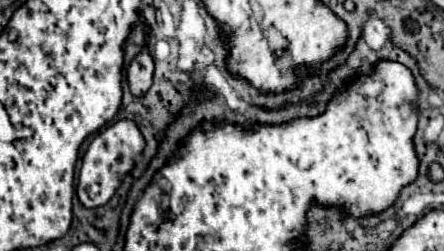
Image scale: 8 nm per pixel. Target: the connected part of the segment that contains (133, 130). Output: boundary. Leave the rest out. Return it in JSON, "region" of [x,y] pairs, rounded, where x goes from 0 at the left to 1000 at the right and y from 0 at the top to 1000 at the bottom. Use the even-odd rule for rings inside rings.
{"region":[[[293,474],[261,482],[257,498],[225,522],[182,629],[180,705],[176,705],[171,737],[171,777],[180,793],[180,809],[189,825],[225,825],[225,817],[243,809],[243,793],[257,777],[261,745],[270,737],[270,713],[297,673],[306,610],[315,610],[320,594],[324,594],[324,554],[320,554],[306,490]]]}

